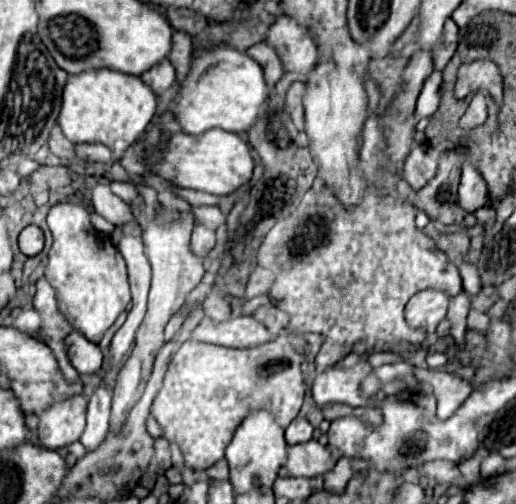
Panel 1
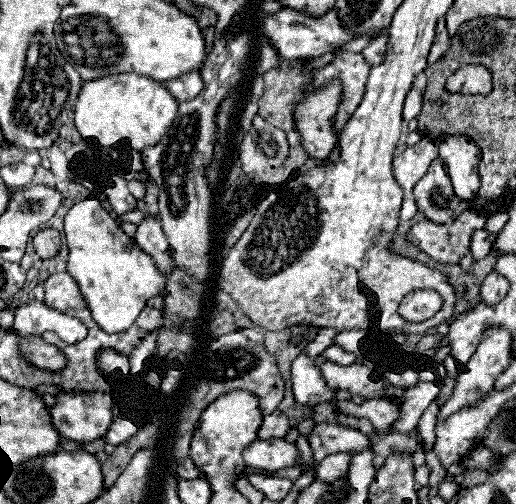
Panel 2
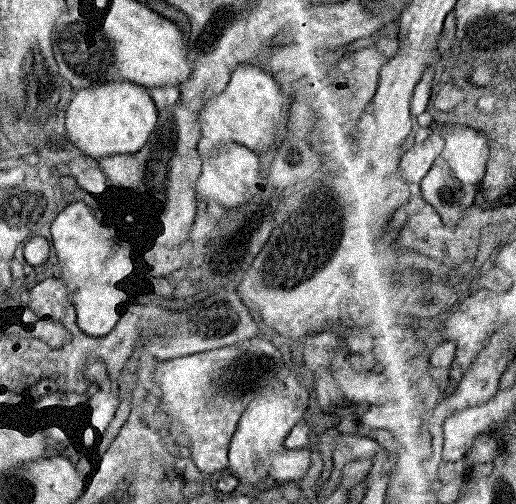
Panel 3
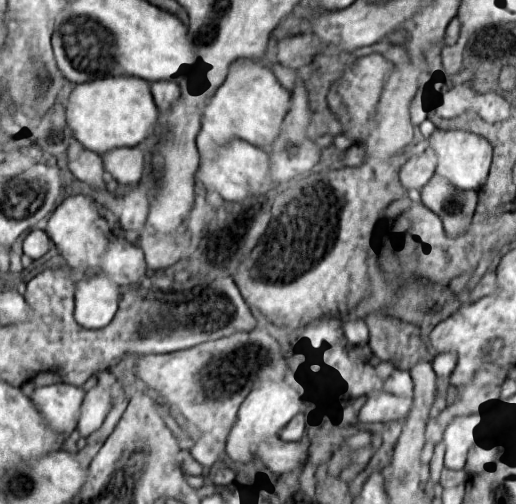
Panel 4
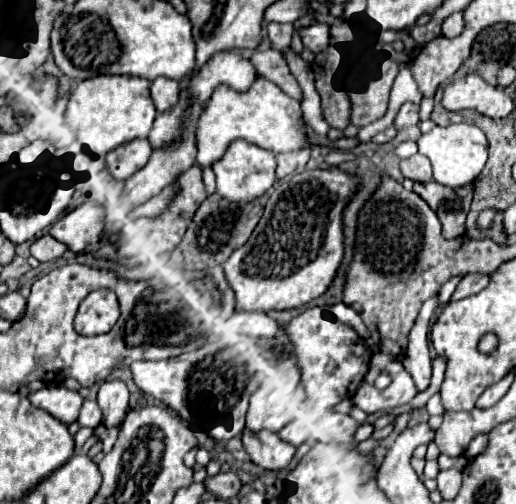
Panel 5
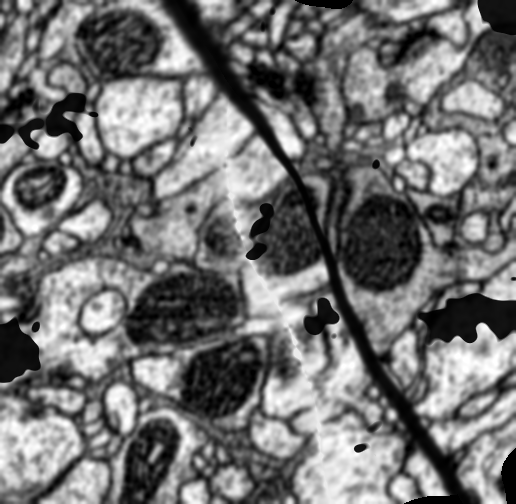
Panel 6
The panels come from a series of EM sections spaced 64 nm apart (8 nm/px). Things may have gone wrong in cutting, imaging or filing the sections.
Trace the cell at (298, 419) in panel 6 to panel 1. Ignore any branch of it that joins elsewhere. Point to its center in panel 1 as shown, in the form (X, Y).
(301, 432)

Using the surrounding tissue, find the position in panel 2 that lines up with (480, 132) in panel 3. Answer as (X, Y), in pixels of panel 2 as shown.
(474, 138)

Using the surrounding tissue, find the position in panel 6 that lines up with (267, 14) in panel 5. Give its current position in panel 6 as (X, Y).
(241, 29)

